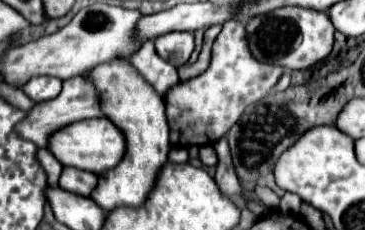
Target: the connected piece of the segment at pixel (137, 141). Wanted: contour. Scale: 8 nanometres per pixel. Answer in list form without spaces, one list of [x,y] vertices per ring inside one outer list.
[[[129,61],[101,65],[101,69],[93,69],[89,77],[93,77],[97,81],[97,89],[105,93],[105,117],[117,123],[127,139],[127,153],[123,161],[117,165],[117,169],[99,175],[99,185],[91,199],[107,213],[117,207],[141,207],[153,191],[161,167],[169,161],[167,155],[171,151],[171,141],[165,101],[145,85],[145,79],[137,75]]]

